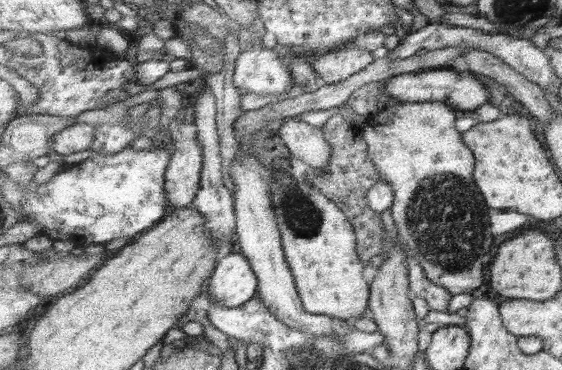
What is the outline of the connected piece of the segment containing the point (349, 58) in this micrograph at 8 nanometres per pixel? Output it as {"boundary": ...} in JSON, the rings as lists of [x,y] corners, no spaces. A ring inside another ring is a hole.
{"boundary":[[[353,42],[339,45],[325,55],[313,55],[309,57],[309,61],[320,75],[322,83],[331,85],[341,83],[355,73],[361,73],[361,70],[371,65],[375,59],[371,51],[359,48]]]}

